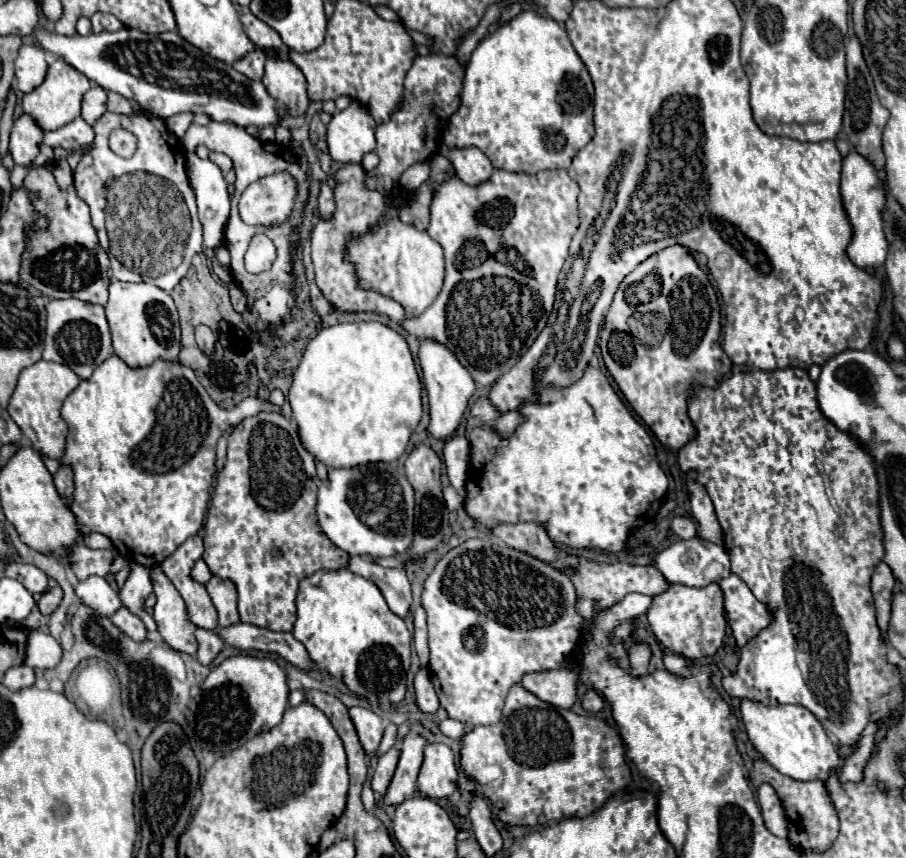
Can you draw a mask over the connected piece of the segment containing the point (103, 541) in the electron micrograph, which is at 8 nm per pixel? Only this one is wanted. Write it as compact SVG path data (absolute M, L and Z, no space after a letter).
M88 533L82 537L82 543L90 549L112 549L112 541L102 533Z

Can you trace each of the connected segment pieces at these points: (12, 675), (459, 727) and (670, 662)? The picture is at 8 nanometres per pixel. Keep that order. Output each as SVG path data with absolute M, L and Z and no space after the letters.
M28 665L12 667L12 669L8 669L8 673L6 673L6 677L4 677L4 685L6 685L8 689L12 689L12 691L30 687L30 685L34 685L34 681L36 681L34 669L28 667Z
M446 719L444 723L442 723L442 731L450 737L450 739L454 739L454 741L462 741L462 737L466 735L466 727L460 723L460 721L456 721L456 719Z
M664 653L664 665L666 665L666 669L670 671L670 673L674 673L674 675L684 675L684 673L688 673L688 663L686 663L686 659L684 657L680 657L680 655L672 655L672 653Z

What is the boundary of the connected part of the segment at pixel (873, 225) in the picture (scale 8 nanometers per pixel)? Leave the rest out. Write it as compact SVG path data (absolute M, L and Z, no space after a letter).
M854 149L842 161L840 195L842 195L844 211L852 225L852 241L846 249L848 259L864 271L874 271L874 269L882 267L886 253L888 253L888 241L884 237L884 223L880 217L880 213L884 209L884 185L878 179L874 165L866 157L860 157Z

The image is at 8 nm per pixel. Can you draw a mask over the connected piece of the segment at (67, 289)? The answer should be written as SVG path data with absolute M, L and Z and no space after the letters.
M32 167L24 177L24 189L38 215L48 219L48 227L28 227L26 249L20 261L20 279L48 299L76 297L88 303L106 305L110 283L110 259L98 243L90 221L88 205L78 197L74 185L60 189L50 167Z

